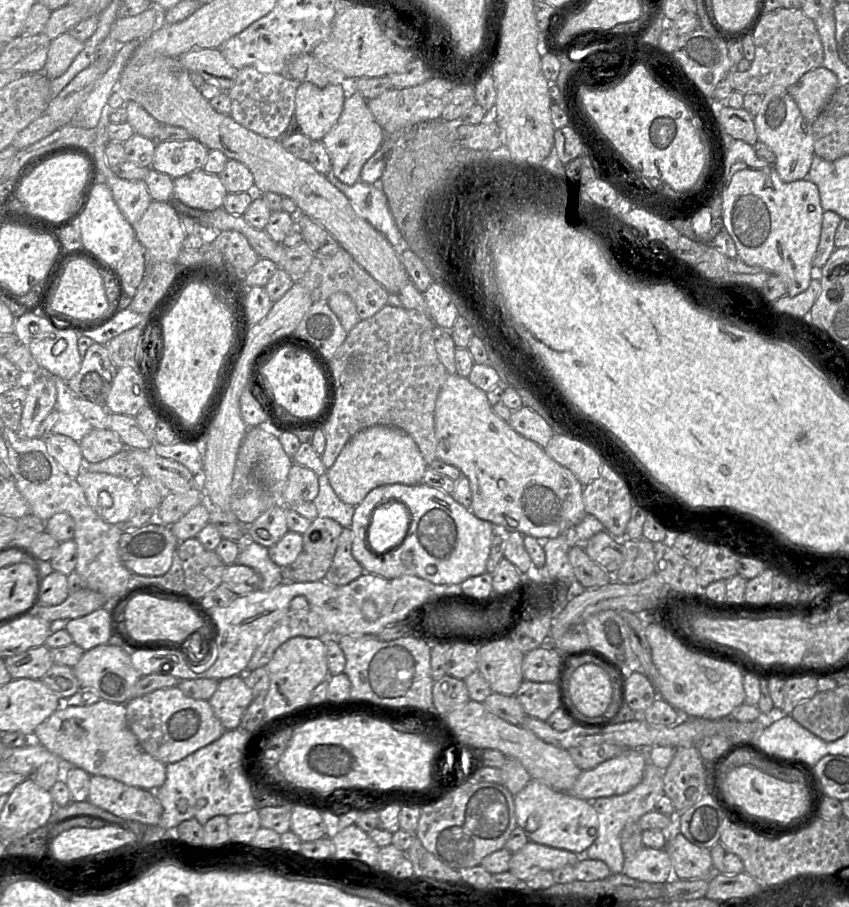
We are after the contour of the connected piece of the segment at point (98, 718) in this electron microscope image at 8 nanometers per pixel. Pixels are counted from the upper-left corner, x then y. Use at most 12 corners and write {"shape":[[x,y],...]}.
{"shape":[[67,698],[33,732],[65,766],[155,791],[125,704]]}

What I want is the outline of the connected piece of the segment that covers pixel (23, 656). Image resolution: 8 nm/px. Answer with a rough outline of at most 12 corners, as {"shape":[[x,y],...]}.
{"shape":[[50,648],[4,658],[12,679],[40,679],[53,665]]}

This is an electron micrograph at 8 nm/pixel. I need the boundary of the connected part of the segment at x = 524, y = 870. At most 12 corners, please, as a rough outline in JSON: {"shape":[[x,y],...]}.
{"shape":[[528,841],[511,853],[509,871],[525,882],[581,857]]}

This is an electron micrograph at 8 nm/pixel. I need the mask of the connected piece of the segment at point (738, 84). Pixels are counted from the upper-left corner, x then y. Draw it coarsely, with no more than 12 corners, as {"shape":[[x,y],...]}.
{"shape":[[801,9],[765,13],[734,91],[789,88],[823,66],[814,20]]}

